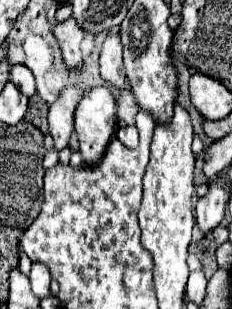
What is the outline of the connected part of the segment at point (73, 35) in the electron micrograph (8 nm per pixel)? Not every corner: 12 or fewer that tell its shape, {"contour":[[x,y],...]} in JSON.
{"contour":[[69,17],[57,23],[65,63],[81,67],[81,41],[85,31]]}

